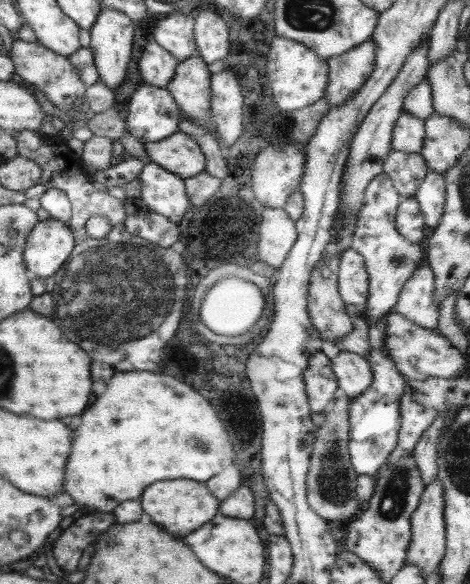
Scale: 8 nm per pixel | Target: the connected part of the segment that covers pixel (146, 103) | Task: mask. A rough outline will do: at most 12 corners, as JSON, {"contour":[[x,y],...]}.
{"contour":[[144,84],[126,123],[148,144],[178,132],[183,112],[166,88]]}

